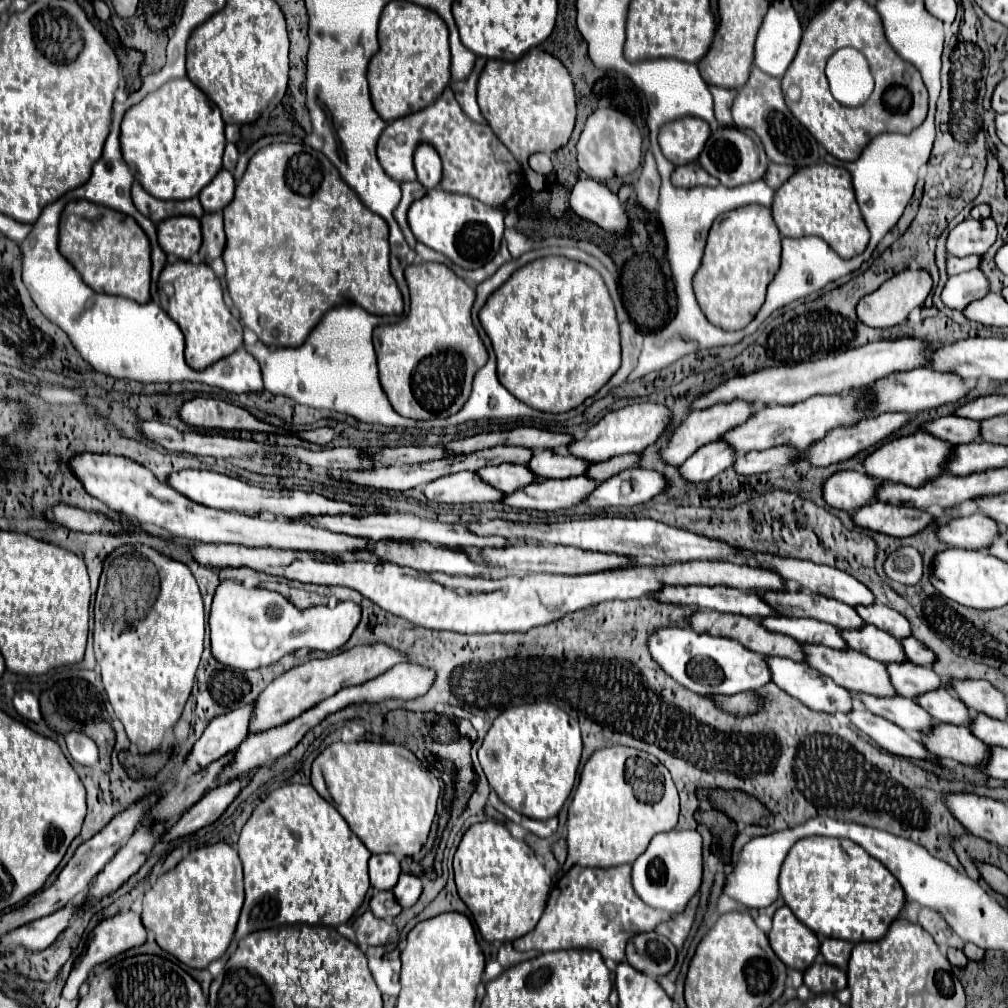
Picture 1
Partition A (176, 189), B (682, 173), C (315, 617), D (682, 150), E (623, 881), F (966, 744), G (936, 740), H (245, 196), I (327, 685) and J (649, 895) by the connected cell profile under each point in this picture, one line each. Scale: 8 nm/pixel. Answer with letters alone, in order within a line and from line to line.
A
B
C
D
E
F G
H
I
J

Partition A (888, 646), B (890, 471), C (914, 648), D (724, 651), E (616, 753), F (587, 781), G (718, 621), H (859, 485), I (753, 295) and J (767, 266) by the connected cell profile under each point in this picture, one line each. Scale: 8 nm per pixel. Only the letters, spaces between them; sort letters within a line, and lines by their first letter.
A
B
C
D
E F
G
H
I J

